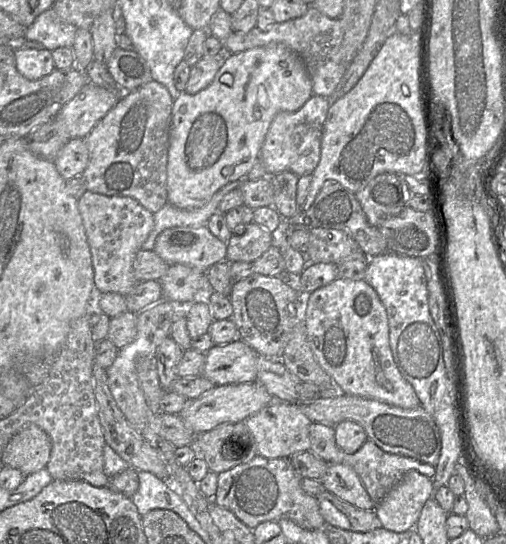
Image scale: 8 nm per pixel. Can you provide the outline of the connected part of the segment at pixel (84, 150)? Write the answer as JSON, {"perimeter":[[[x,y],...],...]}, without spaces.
{"perimeter":[[[84,138],[70,139],[54,159],[59,174],[65,179],[80,176],[89,162],[89,151]]]}

